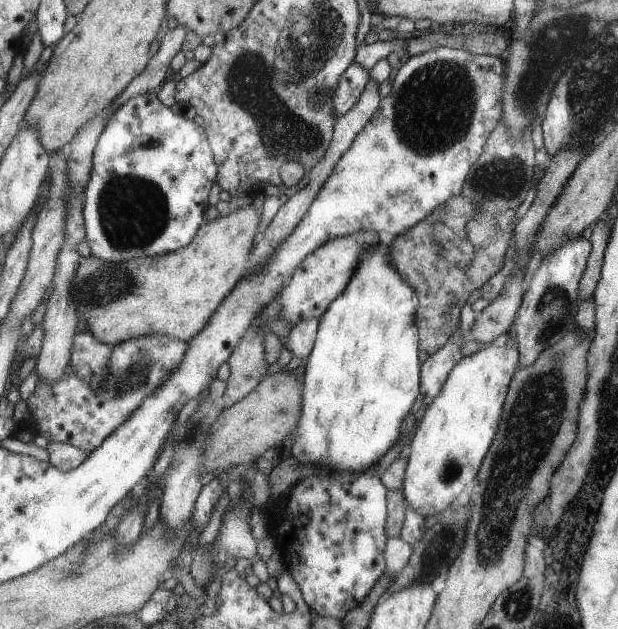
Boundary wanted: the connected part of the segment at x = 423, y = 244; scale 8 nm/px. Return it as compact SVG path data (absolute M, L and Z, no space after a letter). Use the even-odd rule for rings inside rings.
M459 195L392 241L392 263L419 299L416 315L421 329L421 353L436 354L449 342L459 331L461 312L470 295L502 270L513 239L515 216L514 209L498 215L482 212ZM448 304L453 307L444 316L447 307L443 306Z

